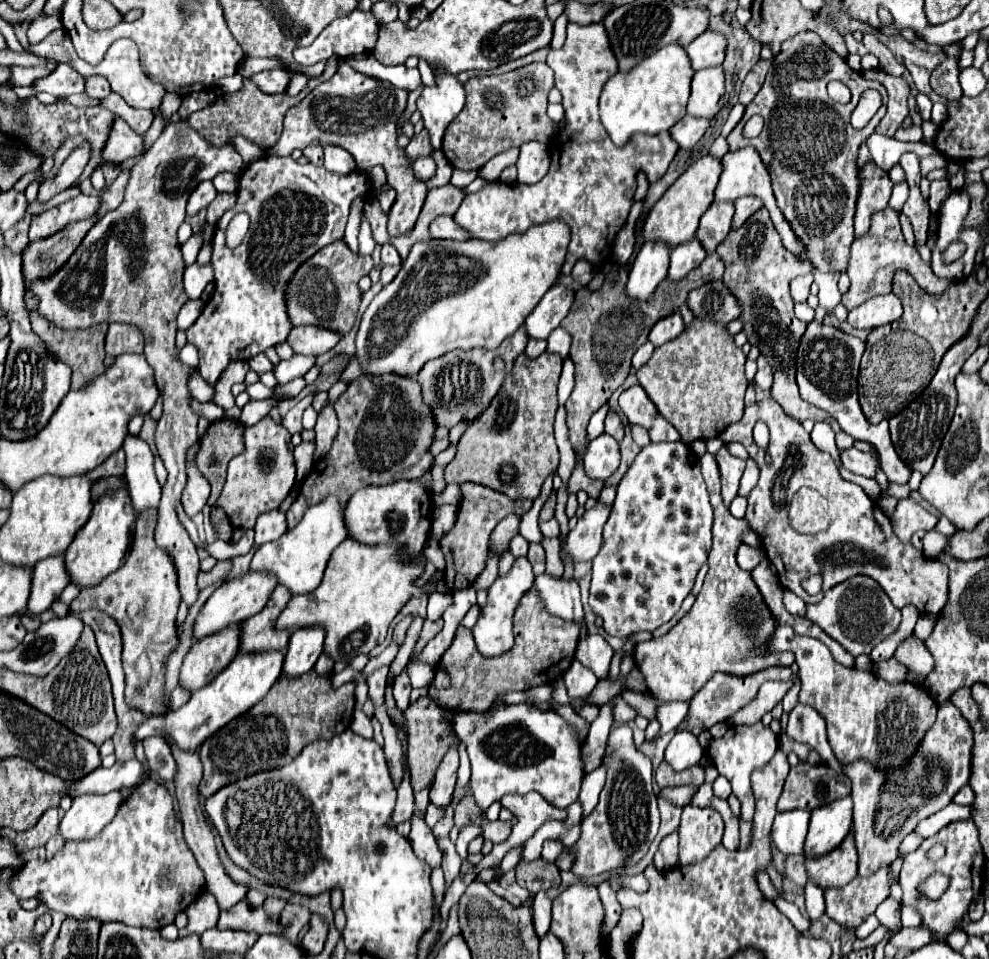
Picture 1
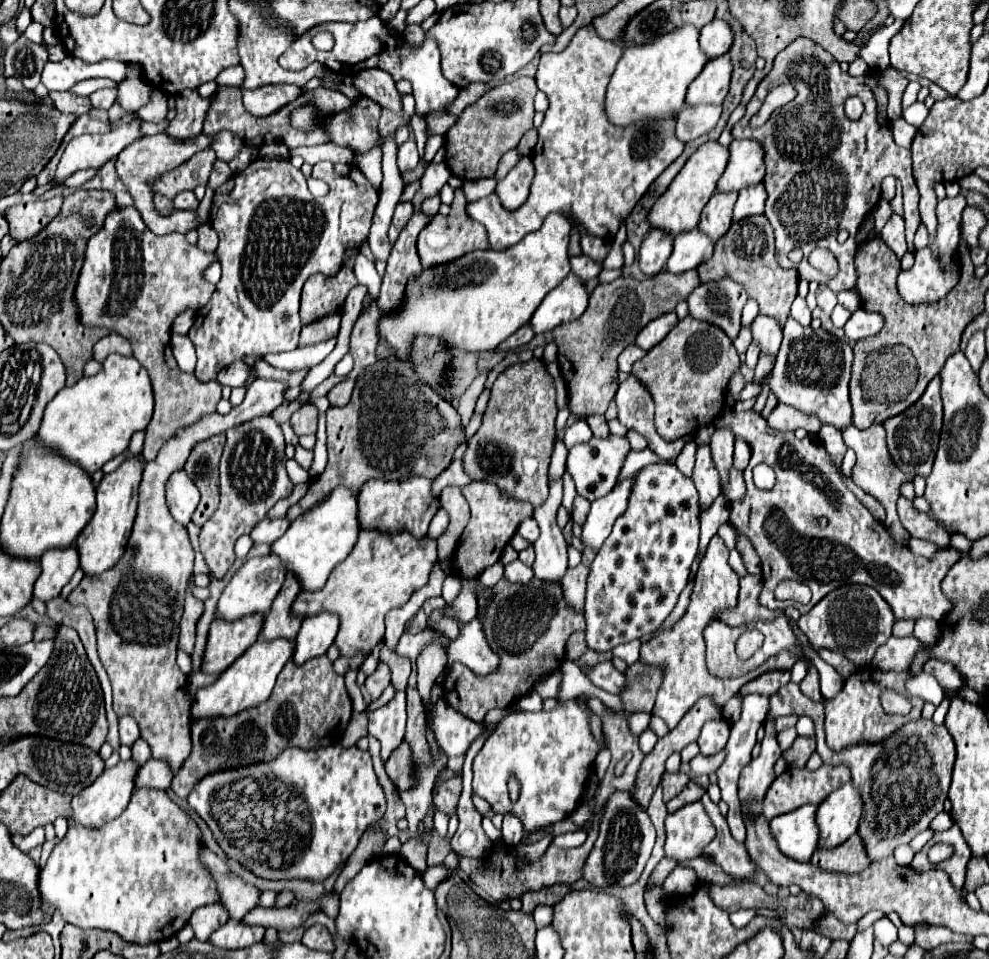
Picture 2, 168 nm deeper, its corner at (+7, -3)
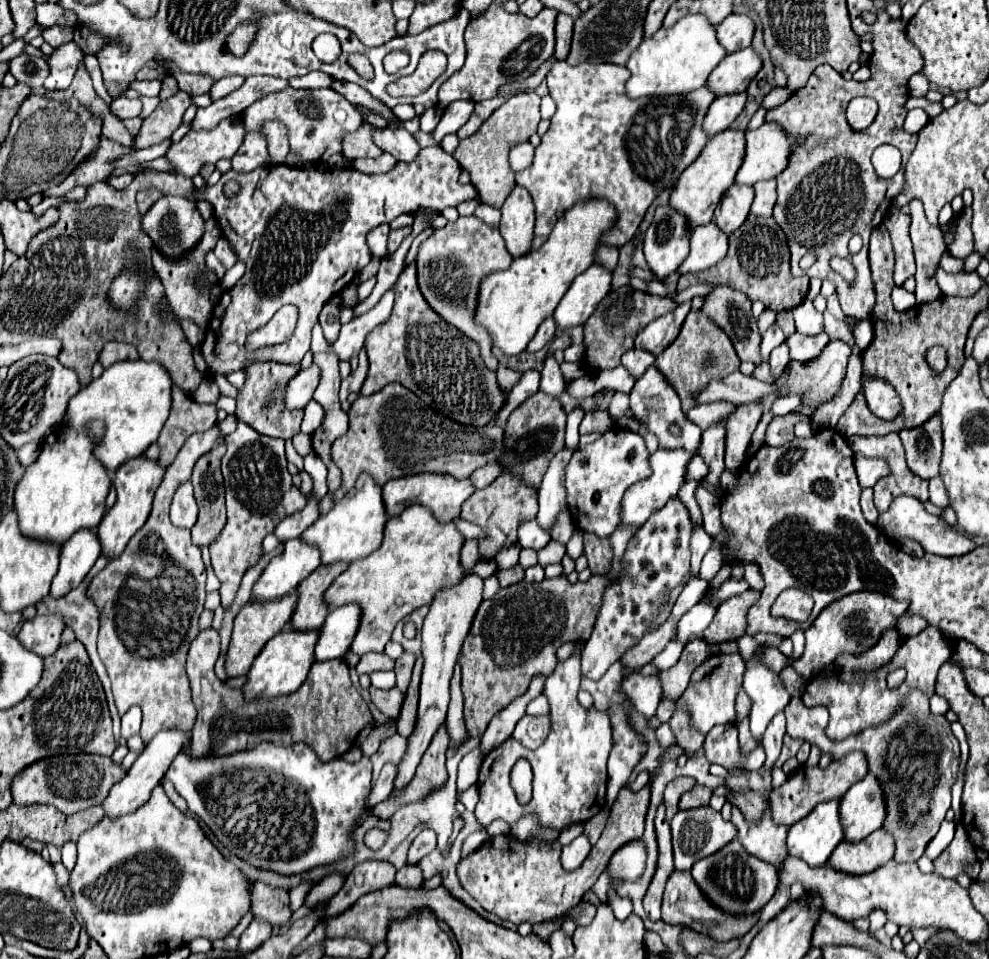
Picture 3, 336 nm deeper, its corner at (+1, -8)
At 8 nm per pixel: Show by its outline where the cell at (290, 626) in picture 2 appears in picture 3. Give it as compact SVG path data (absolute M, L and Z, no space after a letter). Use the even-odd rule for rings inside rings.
M334 562L334 564L322 564L318 570L314 570L298 588L298 604L294 610L294 616L290 620L292 628L296 630L316 630L324 624L328 616L328 606L324 604L324 592L334 582L338 574L342 574L348 568L348 562Z

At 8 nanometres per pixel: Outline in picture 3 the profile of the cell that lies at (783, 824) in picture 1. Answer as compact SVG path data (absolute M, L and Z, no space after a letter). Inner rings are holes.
M840 800L818 804L806 818L788 830L788 852L808 866L824 866L834 848L844 840Z

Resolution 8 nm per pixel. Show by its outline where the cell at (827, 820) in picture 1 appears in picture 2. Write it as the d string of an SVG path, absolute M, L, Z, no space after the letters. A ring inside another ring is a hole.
M852 783L842 785L838 791L830 793L816 811L818 825L818 847L838 847L858 829L862 815L862 801L852 787Z

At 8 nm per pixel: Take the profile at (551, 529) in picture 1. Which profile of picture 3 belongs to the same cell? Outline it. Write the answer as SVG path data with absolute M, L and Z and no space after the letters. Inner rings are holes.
M528 520L528 522L520 524L520 528L518 528L518 544L522 548L542 550L548 542L550 542L550 534L546 530L542 530L536 520Z

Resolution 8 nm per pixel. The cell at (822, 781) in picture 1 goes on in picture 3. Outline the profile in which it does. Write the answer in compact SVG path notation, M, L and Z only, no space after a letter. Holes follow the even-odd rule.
M850 752L838 760L832 760L828 768L818 768L818 766L810 768L806 764L798 766L782 786L772 788L772 792L770 792L774 822L786 824L786 826L796 824L798 820L808 816L808 812L812 812L816 804L828 802L834 798L842 798L846 794L846 790L852 784L856 784L858 780L862 780L866 774L868 774L868 762L862 752Z

